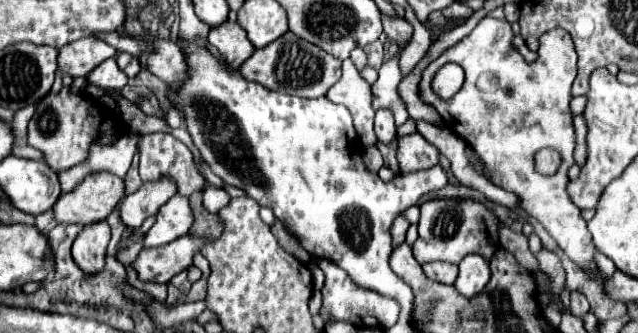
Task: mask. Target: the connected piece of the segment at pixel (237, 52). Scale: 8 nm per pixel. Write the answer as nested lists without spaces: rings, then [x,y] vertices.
[[[226,21],[218,27],[212,27],[208,41],[222,53],[232,69],[238,69],[254,53],[254,45],[248,41],[244,29],[238,23]]]

